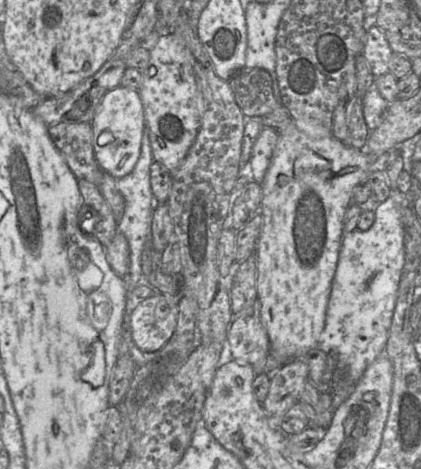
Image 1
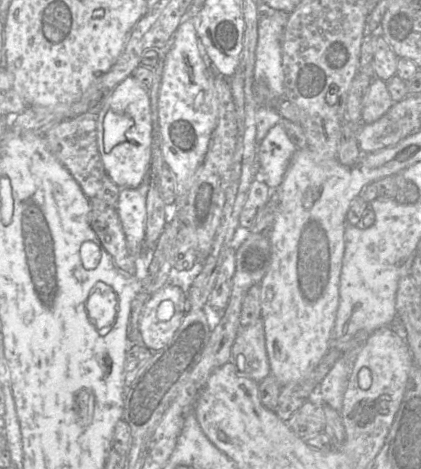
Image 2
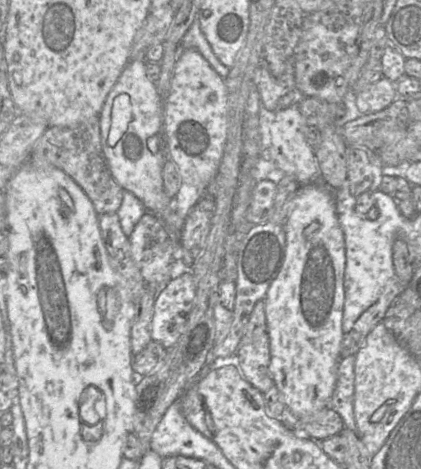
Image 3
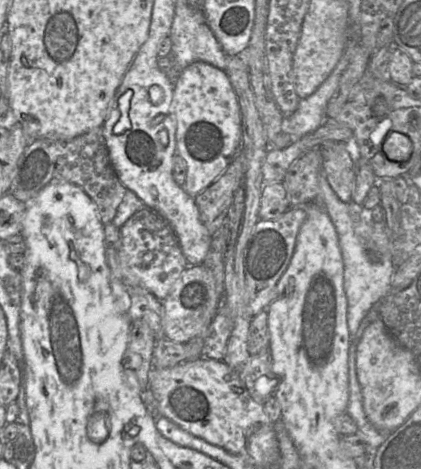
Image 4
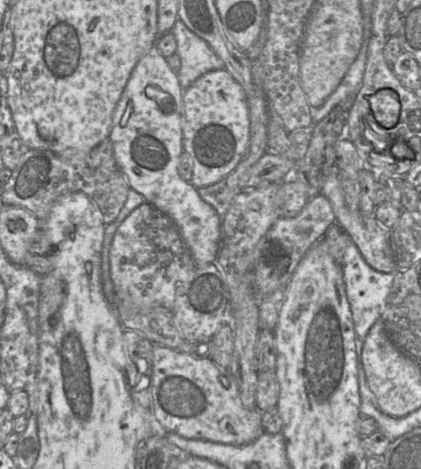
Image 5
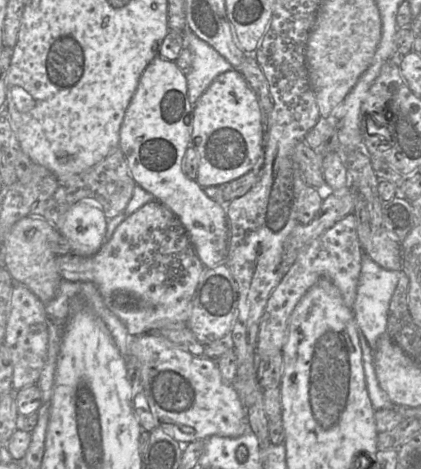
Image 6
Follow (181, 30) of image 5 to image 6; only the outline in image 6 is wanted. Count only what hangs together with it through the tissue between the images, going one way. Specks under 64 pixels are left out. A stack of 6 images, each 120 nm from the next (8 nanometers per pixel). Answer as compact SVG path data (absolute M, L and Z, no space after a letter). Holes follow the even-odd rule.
M184 30L183 37L184 47L188 48L193 55L191 70L186 75L189 102L193 113L197 100L214 79L218 75L235 68L192 31Z

